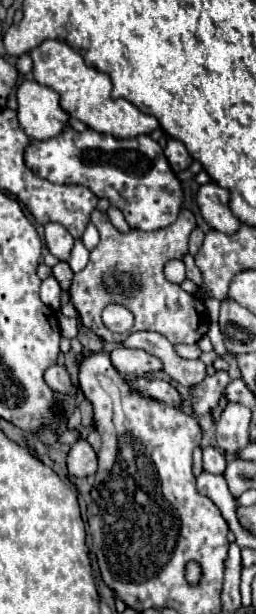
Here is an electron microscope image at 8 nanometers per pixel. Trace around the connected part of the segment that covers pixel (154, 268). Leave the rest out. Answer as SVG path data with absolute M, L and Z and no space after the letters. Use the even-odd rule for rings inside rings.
M100 209L92 211L90 221L100 231L100 243L96 245L96 249L90 251L88 265L80 273L74 273L68 291L70 301L74 303L82 323L106 341L118 343L118 339L126 339L124 335L110 333L100 319L102 309L106 305L120 303L134 315L134 327L128 331L128 335L136 331L158 331L172 345L200 341L200 337L208 333L210 325L204 301L196 295L186 293L180 285L170 283L164 275L164 265L168 261L184 259L184 255L188 253L188 235L196 227L192 211L180 209L178 219L158 231L130 229L128 233L122 233L110 223L108 215Z

